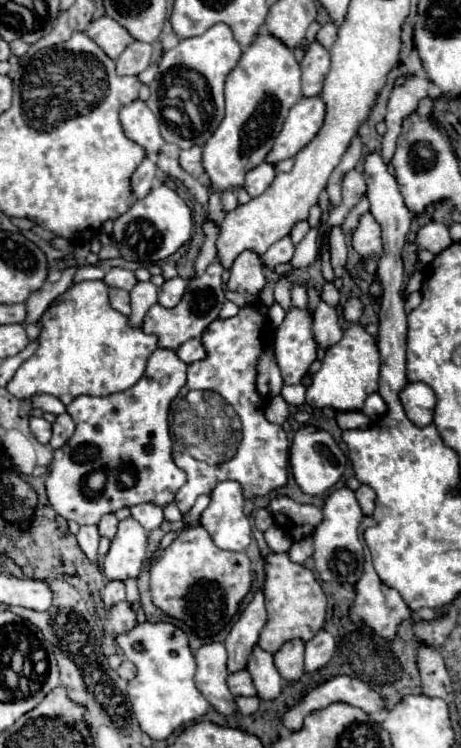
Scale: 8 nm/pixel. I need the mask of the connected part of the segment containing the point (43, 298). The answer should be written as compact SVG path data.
M70 266L62 272L62 278L56 282L56 284L50 284L46 282L38 292L34 292L28 300L26 300L26 318L24 318L24 324L34 324L42 314L44 310L48 308L48 304L60 296L72 282L74 282L74 274L76 274L78 266Z

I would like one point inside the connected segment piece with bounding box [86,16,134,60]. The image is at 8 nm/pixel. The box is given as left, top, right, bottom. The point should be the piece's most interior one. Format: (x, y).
(112, 37)

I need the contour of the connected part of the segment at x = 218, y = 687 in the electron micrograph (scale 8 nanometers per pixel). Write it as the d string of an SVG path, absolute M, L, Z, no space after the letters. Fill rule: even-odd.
M210 642L196 650L196 686L204 698L222 714L234 714L234 696L226 686L226 648L222 642Z

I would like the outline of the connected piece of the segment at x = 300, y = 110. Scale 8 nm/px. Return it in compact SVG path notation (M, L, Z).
M302 98L302 100L298 100L290 108L290 114L288 114L288 118L286 118L276 142L274 142L274 148L268 152L266 162L278 164L286 158L294 158L318 134L318 130L322 128L322 122L324 122L324 102L322 102L322 98Z

